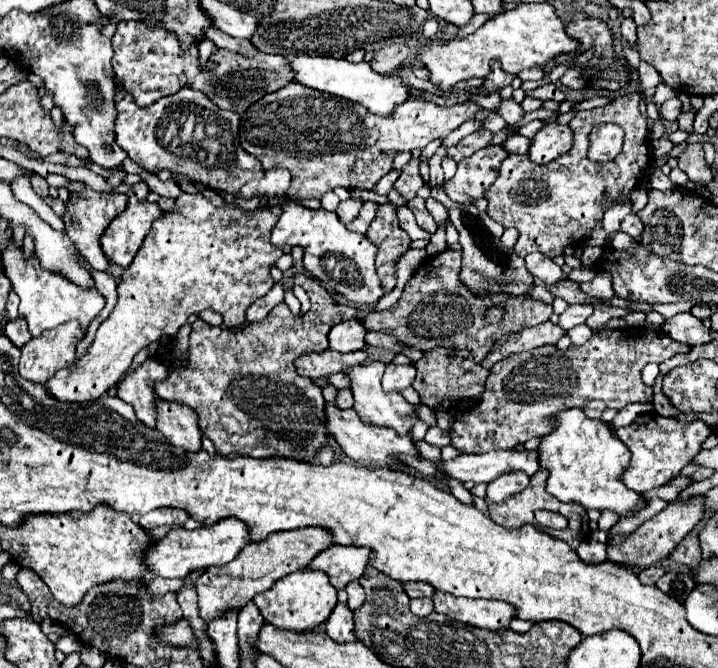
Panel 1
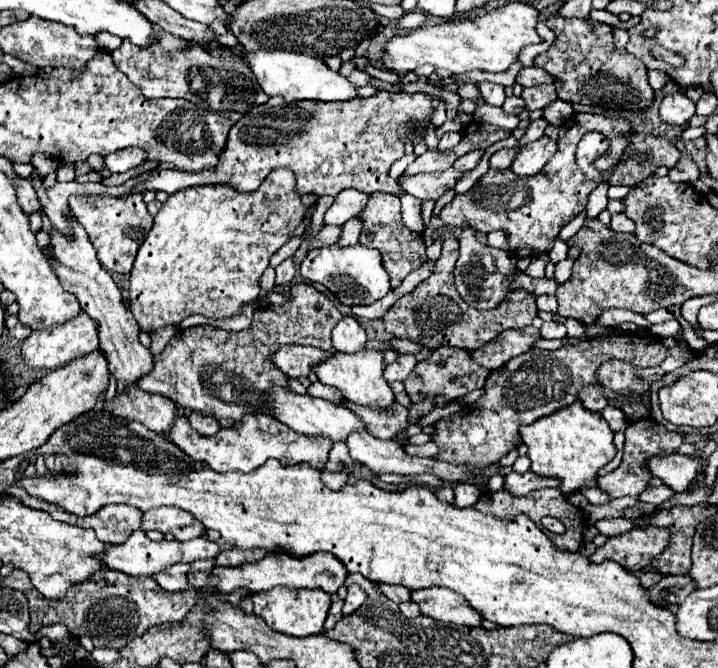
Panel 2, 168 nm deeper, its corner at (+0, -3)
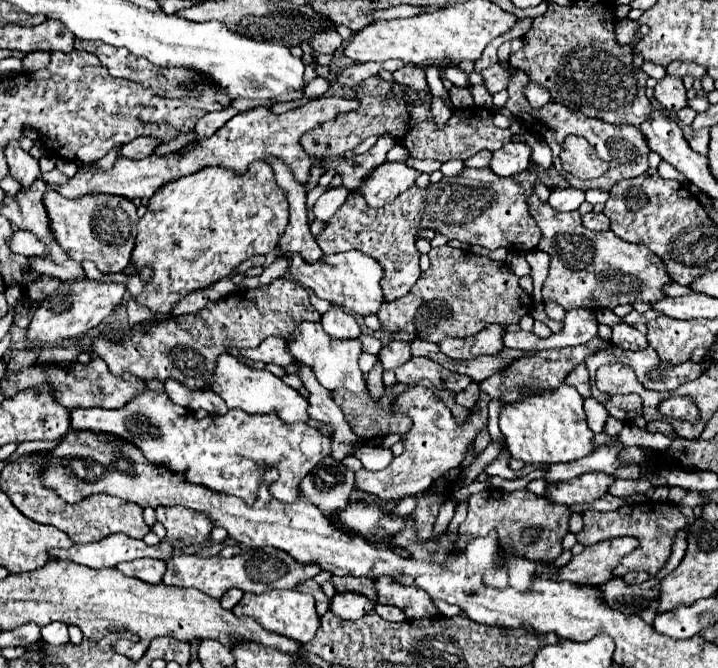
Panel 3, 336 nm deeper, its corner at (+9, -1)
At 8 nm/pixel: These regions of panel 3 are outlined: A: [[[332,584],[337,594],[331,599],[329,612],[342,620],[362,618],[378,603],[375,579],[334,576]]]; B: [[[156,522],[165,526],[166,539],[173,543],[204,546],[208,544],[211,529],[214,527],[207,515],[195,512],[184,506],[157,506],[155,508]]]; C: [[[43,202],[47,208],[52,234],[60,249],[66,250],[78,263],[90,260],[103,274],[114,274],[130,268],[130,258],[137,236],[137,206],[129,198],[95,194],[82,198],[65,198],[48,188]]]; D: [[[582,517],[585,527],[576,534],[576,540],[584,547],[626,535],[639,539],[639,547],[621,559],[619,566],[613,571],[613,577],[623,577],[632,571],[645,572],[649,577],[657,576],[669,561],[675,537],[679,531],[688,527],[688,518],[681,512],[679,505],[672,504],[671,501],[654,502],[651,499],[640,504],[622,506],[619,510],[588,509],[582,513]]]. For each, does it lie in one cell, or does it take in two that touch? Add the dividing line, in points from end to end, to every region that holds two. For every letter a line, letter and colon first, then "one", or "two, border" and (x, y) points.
A: two, border (337, 592), (359, 591), (375, 603)
B: one
C: one
D: one

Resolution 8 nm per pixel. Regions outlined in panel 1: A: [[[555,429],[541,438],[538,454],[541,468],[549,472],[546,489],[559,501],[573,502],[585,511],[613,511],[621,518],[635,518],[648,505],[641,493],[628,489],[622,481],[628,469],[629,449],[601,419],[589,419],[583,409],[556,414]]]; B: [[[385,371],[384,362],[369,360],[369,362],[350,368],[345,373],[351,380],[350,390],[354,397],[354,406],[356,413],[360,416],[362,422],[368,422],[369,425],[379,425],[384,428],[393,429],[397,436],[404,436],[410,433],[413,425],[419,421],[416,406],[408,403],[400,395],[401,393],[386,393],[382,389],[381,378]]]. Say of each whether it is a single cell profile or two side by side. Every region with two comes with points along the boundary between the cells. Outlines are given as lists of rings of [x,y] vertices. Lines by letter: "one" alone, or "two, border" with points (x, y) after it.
A: one
B: one

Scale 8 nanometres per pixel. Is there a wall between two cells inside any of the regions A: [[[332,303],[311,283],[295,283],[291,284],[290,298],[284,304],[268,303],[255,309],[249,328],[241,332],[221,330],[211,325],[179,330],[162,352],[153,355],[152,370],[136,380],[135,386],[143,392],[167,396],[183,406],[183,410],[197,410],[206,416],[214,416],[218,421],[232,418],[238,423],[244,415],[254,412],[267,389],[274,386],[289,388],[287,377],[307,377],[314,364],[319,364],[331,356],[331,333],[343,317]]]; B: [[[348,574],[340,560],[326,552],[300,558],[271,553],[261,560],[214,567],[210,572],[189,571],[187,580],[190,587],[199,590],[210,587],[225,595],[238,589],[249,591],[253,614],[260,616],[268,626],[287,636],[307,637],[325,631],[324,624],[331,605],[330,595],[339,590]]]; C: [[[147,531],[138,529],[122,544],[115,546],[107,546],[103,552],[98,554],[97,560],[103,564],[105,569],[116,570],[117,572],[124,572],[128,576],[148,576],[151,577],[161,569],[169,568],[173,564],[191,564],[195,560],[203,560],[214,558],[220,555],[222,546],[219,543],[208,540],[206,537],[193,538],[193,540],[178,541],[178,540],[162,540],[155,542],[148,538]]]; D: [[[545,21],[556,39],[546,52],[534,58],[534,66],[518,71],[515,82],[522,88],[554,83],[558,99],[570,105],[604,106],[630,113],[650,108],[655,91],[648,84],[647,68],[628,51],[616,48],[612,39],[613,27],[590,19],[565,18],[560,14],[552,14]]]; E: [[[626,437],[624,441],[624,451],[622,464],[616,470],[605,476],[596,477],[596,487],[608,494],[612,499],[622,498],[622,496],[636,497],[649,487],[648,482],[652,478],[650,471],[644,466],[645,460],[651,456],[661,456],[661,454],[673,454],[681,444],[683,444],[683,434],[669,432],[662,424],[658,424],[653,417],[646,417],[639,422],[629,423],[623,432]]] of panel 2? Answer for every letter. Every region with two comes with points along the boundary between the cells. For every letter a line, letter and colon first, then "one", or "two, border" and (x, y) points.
A: two, border (330, 351), (313, 345), (297, 343), (286, 343), (278, 347), (269, 358), (287, 376)
B: two, border (251, 595), (254, 592), (265, 591), (275, 586), (307, 589), (320, 588), (329, 595)
C: one
D: two, border (534, 66), (540, 67), (549, 74), (554, 83)
E: one

